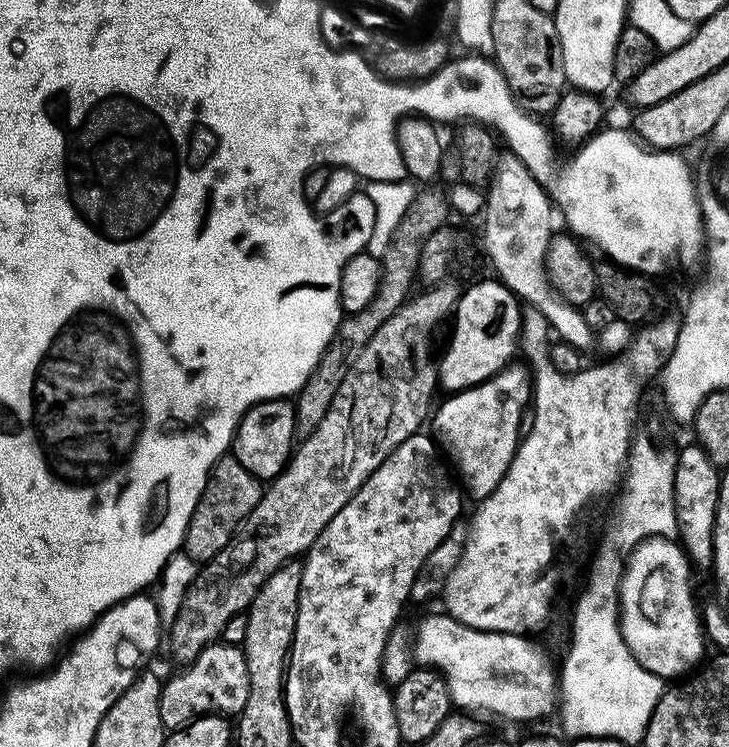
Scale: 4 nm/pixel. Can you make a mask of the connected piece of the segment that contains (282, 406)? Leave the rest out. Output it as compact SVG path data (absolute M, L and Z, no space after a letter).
M277 398L275 400L263 400L260 404L253 404L251 408L245 412L244 417L240 420L239 426L236 428L234 437L234 455L238 462L242 462L242 466L246 466L246 470L250 470L250 474L260 477L261 481L271 482L284 471L284 467L292 459L294 445L297 443L296 435L296 406L291 399Z

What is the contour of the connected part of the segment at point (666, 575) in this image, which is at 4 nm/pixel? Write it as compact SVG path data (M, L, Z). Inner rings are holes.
M649 536L629 556L624 577L620 583L624 641L628 643L630 651L635 654L637 662L661 678L683 677L701 663L700 655L704 652L704 644L706 645L706 633L702 627L702 616L698 611L698 604L696 608L696 596L692 593L691 571L693 572L690 561L683 547L675 539Z

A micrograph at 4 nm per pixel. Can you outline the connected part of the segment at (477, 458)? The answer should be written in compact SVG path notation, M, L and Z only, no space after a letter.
M516 367L504 368L473 388L449 395L449 400L442 401L440 409L438 404L434 412L436 428L440 431L439 443L447 455L449 452L456 459L459 479L462 484L464 479L463 487L466 492L468 487L476 502L486 499L502 482L522 439L520 419L524 416L524 407L530 404L530 376L523 367Z

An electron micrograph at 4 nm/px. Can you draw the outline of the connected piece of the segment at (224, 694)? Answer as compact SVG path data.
M217 642L207 644L191 664L181 667L177 676L163 681L160 713L165 729L173 730L209 714L239 714L250 698L250 674L243 647Z

